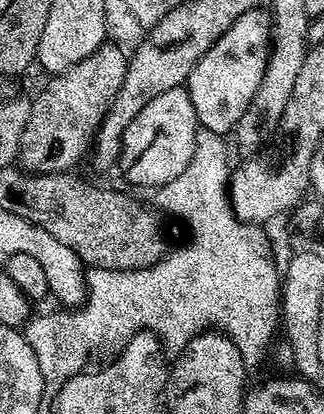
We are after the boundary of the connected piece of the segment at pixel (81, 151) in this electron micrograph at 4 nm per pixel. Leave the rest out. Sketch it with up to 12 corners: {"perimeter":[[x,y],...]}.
{"perimeter":[[106,42],[34,96],[18,149],[29,174],[91,149],[128,56]]}

